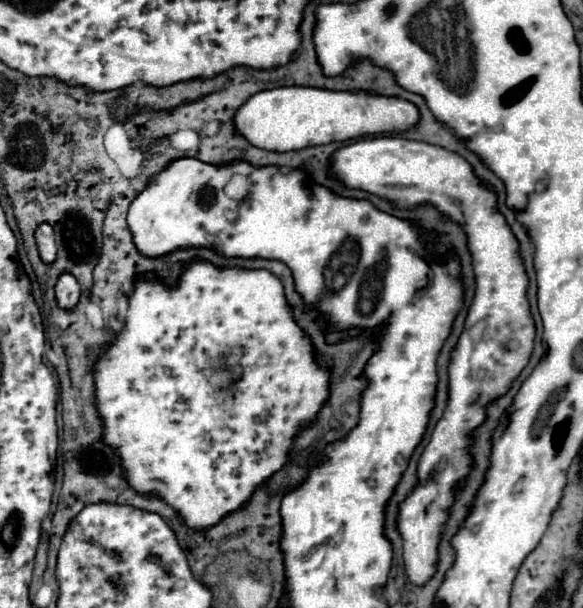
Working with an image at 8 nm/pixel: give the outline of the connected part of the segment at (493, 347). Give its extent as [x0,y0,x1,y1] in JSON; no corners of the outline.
[332,137,536,585]

